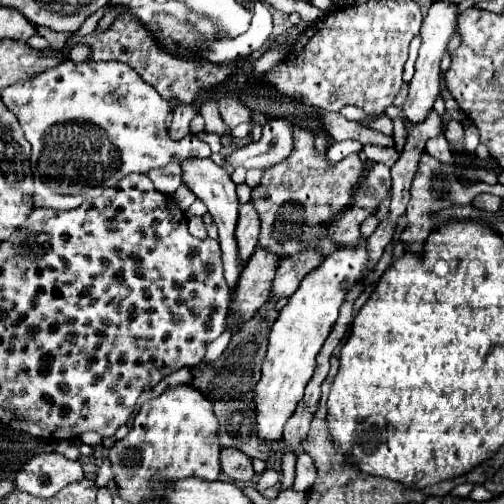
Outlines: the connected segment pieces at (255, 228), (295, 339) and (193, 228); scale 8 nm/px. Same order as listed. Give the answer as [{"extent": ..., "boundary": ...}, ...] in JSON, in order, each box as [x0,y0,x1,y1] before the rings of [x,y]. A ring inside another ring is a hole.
[{"extent":[236,202,260,262],"boundary":[[[246,202],[240,206],[240,218],[238,218],[238,228],[236,228],[236,240],[238,240],[242,262],[248,262],[248,258],[254,254],[258,234],[260,234],[260,218],[252,202]]]},{"extent":[256,236,368,440],"boundary":[[[360,236],[356,246],[338,246],[324,262],[308,272],[298,290],[290,296],[288,304],[280,310],[268,338],[268,352],[262,364],[262,378],[256,386],[258,406],[258,436],[262,440],[280,440],[286,420],[294,414],[296,404],[304,396],[304,388],[314,374],[316,354],[326,342],[332,326],[340,314],[346,294],[358,284],[368,264],[368,238]]]},{"extent":[188,217,208,238],"boundary":[[[191,217],[188,219],[188,230],[190,234],[197,238],[208,238],[204,222],[201,217]]]}]

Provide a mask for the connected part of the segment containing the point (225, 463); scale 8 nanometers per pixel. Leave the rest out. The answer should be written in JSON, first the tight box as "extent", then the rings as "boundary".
{"extent":[220,448,254,482],"boundary":[[[222,448],[220,466],[222,466],[222,472],[232,482],[248,482],[254,476],[252,458],[248,458],[244,452],[240,452],[236,448]]]}

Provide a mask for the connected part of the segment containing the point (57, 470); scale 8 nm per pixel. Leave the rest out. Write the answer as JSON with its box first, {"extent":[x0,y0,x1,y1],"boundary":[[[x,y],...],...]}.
{"extent":[16,454,84,498],"boundary":[[[38,454],[16,476],[16,488],[40,498],[52,498],[60,488],[84,478],[78,460],[68,460],[64,454]]]}

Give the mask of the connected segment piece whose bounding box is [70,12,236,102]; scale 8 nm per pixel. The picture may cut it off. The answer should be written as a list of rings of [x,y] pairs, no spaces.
[[[128,12],[118,16],[114,20],[114,24],[102,34],[88,34],[84,38],[72,34],[70,40],[90,44],[92,46],[92,56],[90,56],[92,60],[118,60],[118,62],[124,62],[124,64],[132,66],[164,98],[170,98],[170,100],[176,98],[180,102],[196,100],[196,94],[202,88],[210,88],[210,86],[220,84],[236,68],[236,64],[218,66],[218,64],[210,64],[210,62],[192,62],[192,60],[186,60],[186,58],[170,56],[168,52],[164,52],[164,48],[158,46],[158,42],[150,34],[150,30]]]

